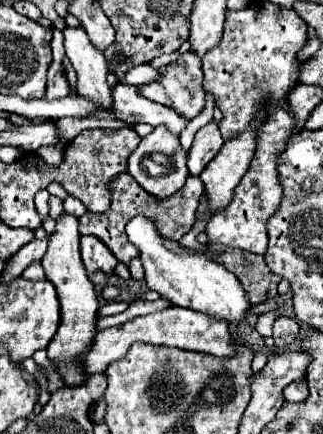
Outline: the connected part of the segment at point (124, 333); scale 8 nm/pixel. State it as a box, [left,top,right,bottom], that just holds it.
[84,308,236,374]

